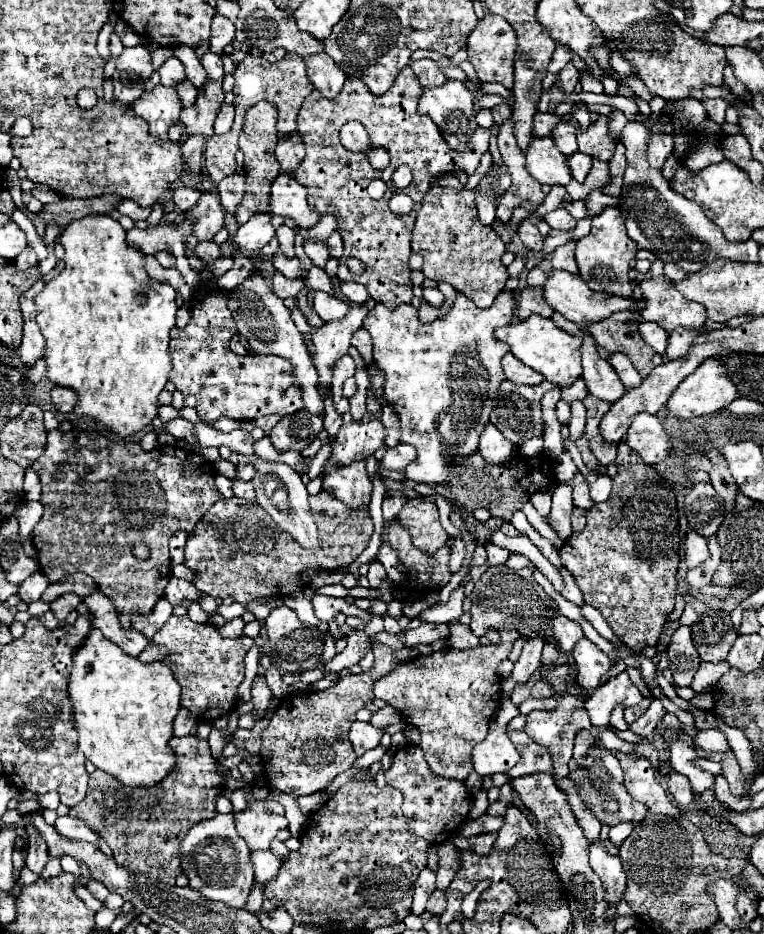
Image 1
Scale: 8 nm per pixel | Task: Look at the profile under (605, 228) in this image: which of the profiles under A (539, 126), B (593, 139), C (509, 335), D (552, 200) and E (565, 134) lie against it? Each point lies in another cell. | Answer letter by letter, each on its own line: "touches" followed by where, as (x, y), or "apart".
A: apart
B: apart
C: apart
D: apart
E: apart

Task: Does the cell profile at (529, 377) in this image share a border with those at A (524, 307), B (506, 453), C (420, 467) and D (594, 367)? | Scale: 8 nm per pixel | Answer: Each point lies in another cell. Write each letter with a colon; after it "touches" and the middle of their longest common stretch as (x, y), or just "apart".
A: apart
B: apart
C: touches (502, 364)
D: apart

